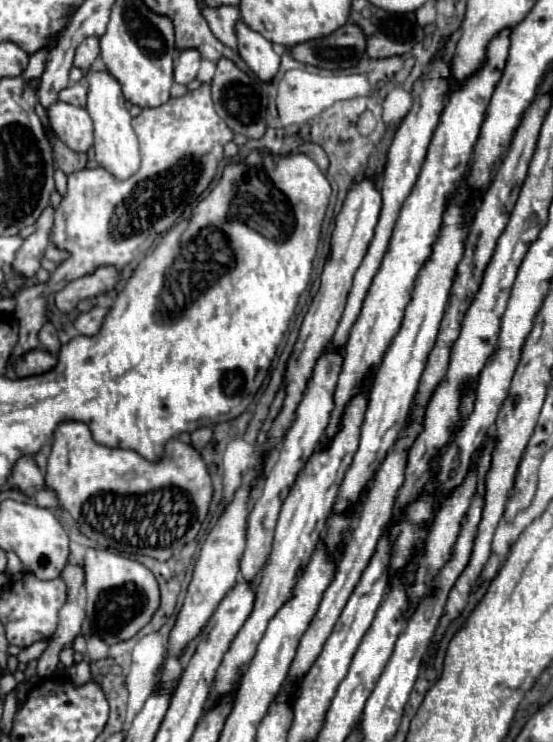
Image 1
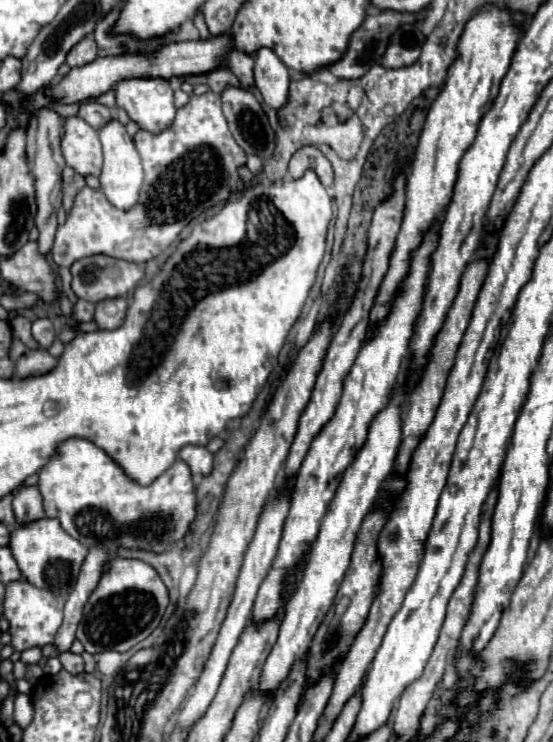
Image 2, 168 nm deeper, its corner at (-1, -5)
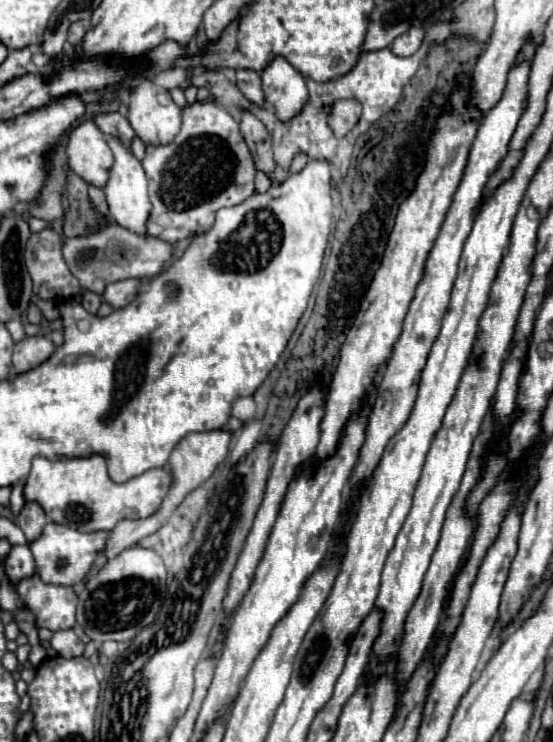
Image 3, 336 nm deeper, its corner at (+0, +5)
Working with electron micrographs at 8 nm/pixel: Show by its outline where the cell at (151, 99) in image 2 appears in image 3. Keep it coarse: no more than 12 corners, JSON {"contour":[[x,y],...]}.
{"contour":[[140,81],[128,121],[144,143],[170,143],[182,109],[170,91]]}

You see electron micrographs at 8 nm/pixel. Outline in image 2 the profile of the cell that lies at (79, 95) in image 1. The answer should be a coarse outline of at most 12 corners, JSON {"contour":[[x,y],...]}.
{"contour":[[83,101],[79,117],[99,131],[113,113],[97,101]]}

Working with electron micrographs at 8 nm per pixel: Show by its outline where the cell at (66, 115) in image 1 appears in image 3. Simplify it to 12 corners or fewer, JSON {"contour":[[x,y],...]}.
{"contour":[[94,121],[72,129],[66,155],[76,175],[104,187],[114,157]]}

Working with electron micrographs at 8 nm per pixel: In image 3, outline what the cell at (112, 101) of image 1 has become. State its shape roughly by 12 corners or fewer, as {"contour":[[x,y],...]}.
{"contour":[[118,137],[104,185],[110,215],[142,235],[150,213],[146,173]]}

